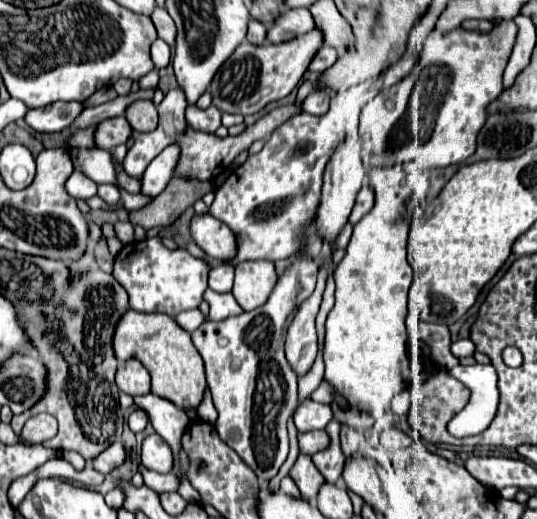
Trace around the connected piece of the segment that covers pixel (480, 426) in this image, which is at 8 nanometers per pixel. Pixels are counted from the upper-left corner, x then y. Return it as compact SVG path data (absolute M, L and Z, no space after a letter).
M490 364L456 366L450 374L471 391L470 401L447 425L448 432L457 438L473 436L484 431L498 409L498 376Z

